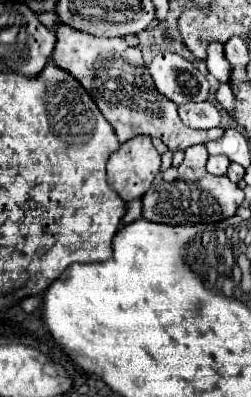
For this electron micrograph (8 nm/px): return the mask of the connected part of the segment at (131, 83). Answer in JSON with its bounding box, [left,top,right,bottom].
[53,24,223,152]

